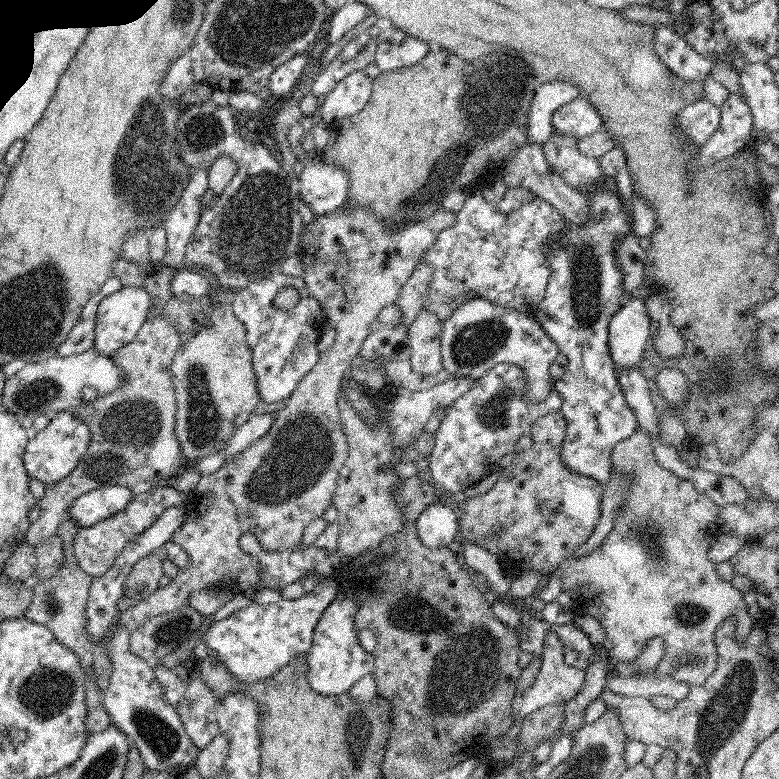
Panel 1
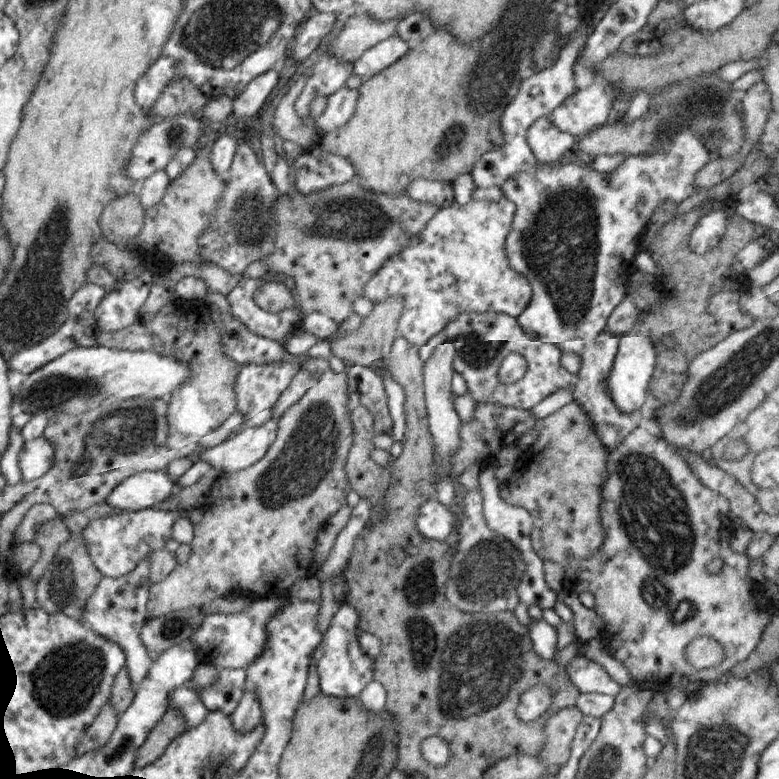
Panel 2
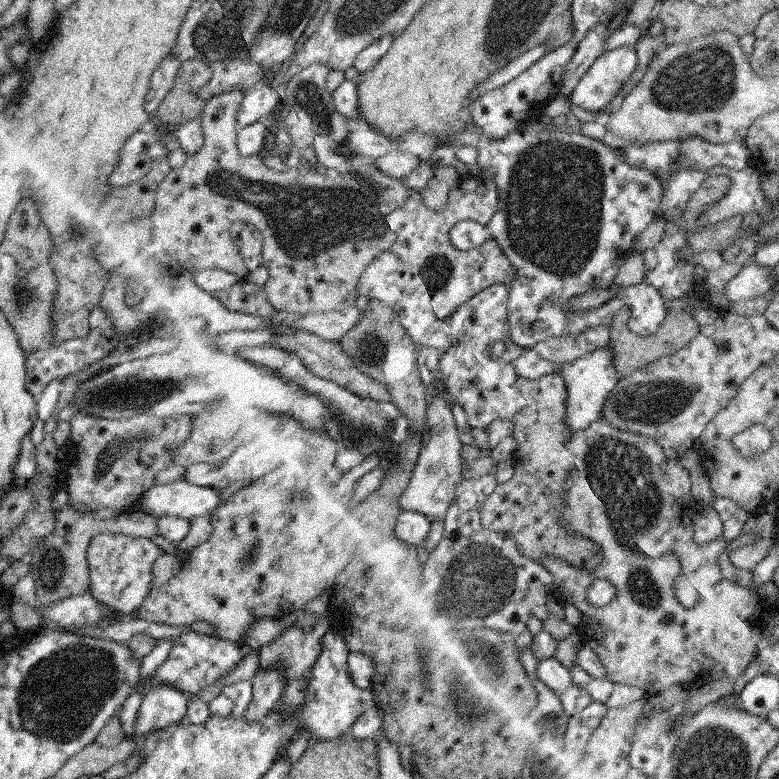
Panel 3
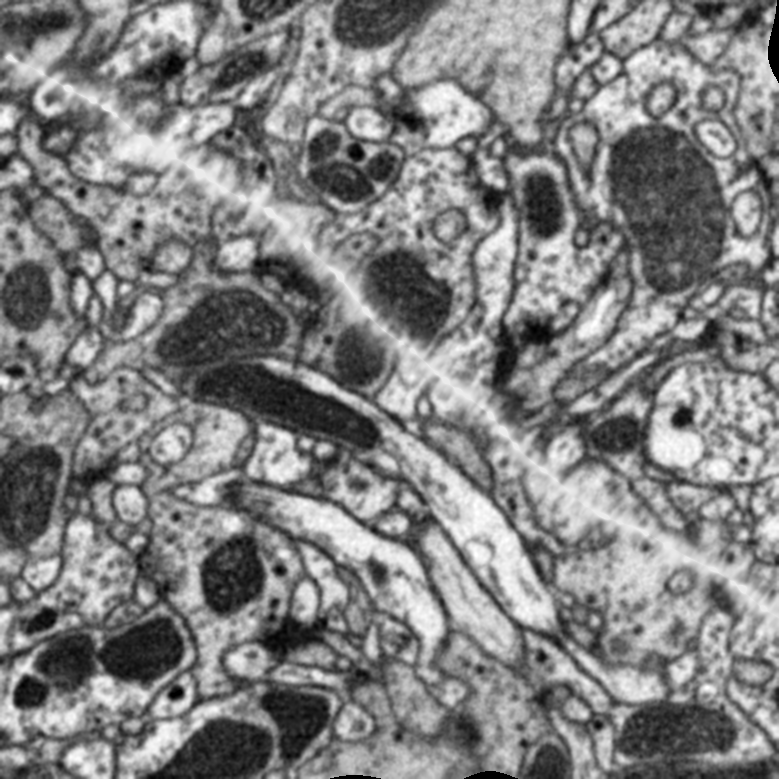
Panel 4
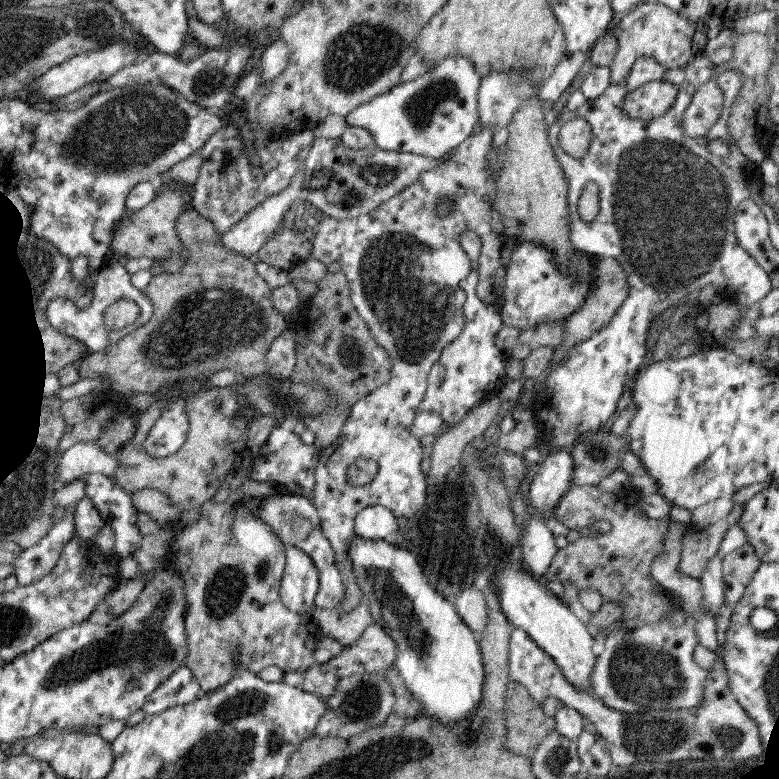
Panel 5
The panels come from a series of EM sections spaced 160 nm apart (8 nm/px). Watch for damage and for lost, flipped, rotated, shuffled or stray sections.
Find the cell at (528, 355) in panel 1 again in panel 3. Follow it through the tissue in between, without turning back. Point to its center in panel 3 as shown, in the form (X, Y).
(473, 370)

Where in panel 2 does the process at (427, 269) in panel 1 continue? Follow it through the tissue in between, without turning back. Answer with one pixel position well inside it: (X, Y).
(453, 674)

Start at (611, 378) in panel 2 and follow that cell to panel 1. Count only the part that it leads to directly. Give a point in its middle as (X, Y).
(628, 329)

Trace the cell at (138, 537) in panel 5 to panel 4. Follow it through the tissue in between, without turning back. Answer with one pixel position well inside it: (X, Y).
(130, 504)

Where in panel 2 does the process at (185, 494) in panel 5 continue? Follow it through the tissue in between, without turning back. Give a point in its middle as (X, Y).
(182, 331)

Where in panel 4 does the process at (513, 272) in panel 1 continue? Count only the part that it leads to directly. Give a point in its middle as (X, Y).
(416, 291)

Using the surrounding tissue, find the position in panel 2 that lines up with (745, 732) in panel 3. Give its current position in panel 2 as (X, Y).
(755, 723)

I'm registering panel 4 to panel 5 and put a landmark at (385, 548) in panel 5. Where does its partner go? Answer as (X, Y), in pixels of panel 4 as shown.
(390, 551)

